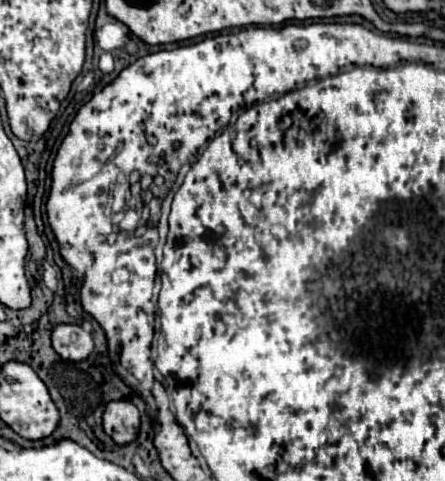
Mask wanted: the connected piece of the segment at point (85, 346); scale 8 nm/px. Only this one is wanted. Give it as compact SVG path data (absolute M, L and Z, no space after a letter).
M58 325L52 331L52 347L62 359L78 363L94 351L94 339L80 325Z

